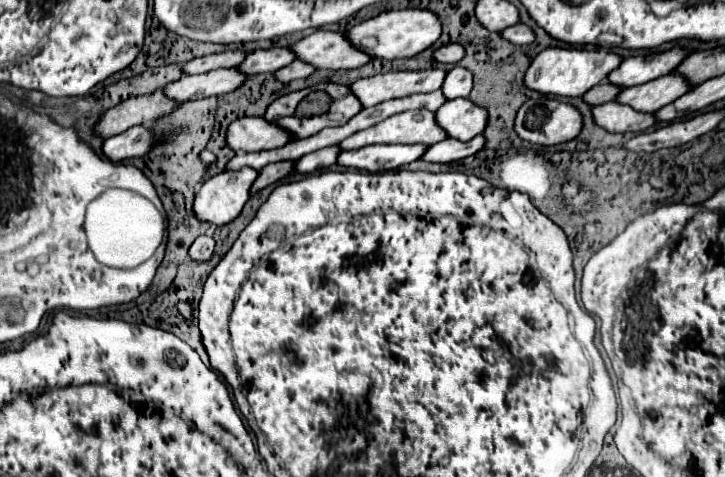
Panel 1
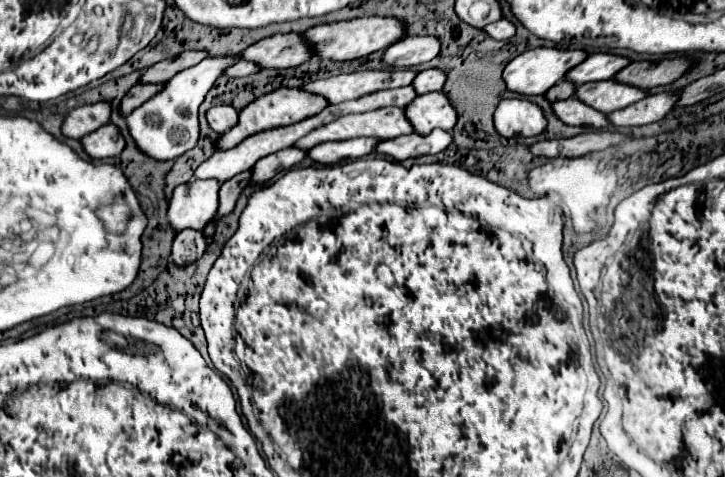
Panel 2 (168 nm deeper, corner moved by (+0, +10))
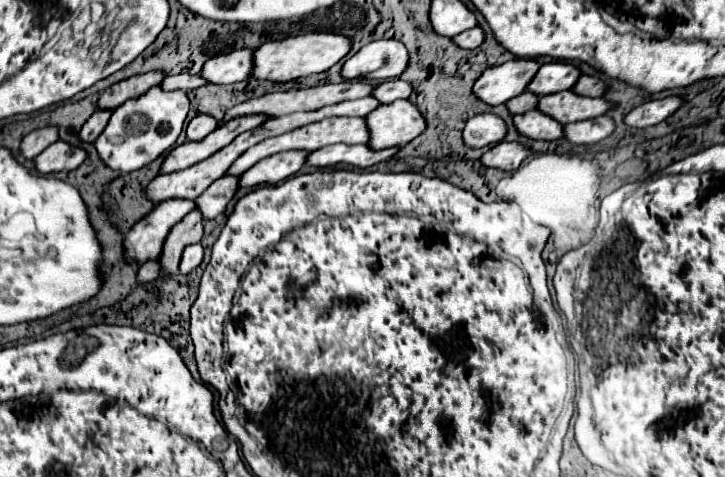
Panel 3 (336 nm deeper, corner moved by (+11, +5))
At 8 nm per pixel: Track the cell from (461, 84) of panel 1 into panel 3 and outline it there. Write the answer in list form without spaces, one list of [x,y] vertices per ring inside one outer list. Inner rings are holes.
[[[394,78],[394,80],[386,80],[382,84],[376,86],[376,90],[372,92],[374,98],[378,98],[382,104],[390,104],[394,100],[400,100],[400,98],[408,98],[412,94],[412,84],[400,80],[400,78]]]

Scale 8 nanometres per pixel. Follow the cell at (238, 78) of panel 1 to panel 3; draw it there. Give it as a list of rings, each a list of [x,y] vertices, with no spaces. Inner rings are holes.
[[[96,110],[90,116],[90,120],[86,122],[86,126],[80,130],[80,138],[84,142],[94,142],[102,134],[102,130],[106,128],[110,116],[112,116],[112,110]]]

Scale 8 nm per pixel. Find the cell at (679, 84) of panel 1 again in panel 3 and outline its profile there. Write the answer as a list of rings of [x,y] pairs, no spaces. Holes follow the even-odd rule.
[[[564,90],[564,92],[542,96],[538,108],[544,114],[556,118],[558,122],[570,124],[570,122],[590,120],[606,114],[608,102],[604,102],[604,98],[584,98],[572,90]]]

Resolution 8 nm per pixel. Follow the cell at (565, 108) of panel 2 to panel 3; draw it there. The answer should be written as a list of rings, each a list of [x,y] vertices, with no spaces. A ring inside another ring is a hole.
[[[530,110],[514,116],[514,124],[520,134],[534,140],[560,140],[564,138],[564,126],[548,114],[540,114],[540,110]]]

